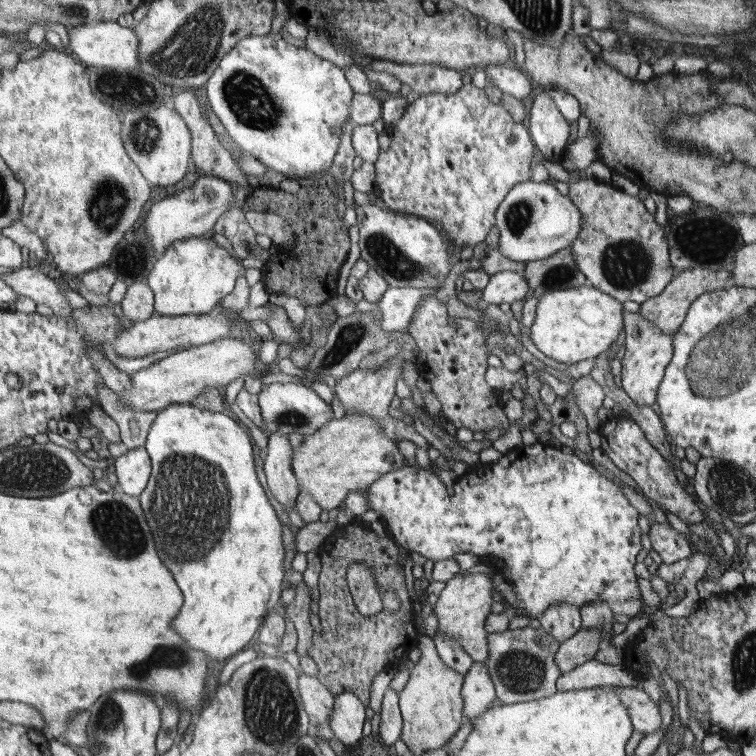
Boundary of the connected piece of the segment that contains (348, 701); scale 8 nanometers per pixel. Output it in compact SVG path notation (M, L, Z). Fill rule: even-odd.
M342 692L334 696L328 722L332 732L346 745L354 745L362 738L362 728L366 718L366 708L354 692Z

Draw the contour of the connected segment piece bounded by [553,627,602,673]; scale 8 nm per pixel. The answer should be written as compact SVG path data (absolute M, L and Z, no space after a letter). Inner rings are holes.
M582 627L573 638L560 643L558 650L554 651L553 662L556 662L561 673L570 672L577 666L594 659L602 642L602 638L594 632L600 630Z

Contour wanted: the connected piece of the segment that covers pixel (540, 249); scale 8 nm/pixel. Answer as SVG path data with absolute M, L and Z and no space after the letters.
M554 181L518 183L510 189L497 210L495 226L500 231L500 254L518 262L542 260L570 247L581 232L582 212L566 195L562 195Z

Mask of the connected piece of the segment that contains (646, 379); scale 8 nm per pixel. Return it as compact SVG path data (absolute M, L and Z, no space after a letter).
M625 311L625 354L621 360L621 389L640 406L657 402L658 387L665 378L666 367L674 356L674 334L666 334L652 322L642 318L639 312Z

